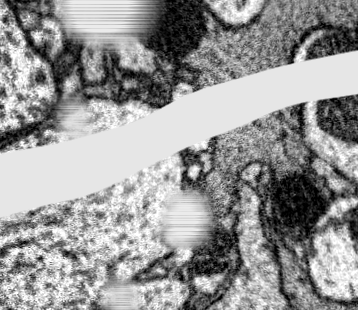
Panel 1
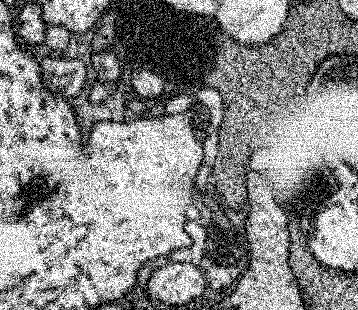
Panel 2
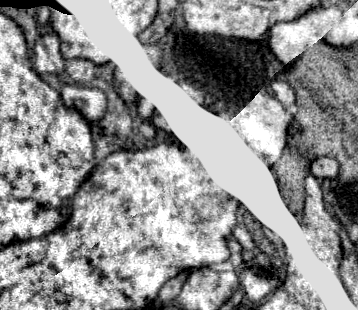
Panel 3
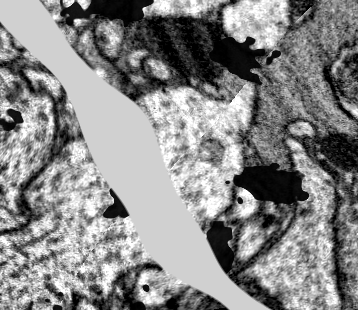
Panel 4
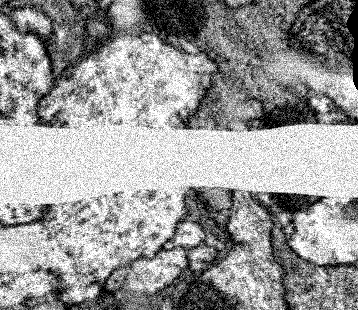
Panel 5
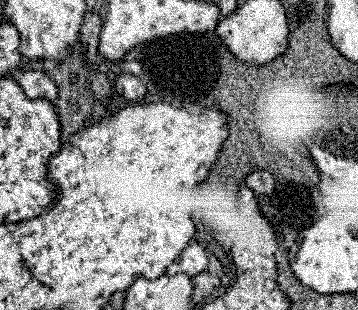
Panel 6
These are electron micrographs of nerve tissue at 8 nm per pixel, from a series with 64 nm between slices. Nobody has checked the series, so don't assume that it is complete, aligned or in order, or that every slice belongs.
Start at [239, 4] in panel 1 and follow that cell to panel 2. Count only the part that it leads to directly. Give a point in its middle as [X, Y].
[252, 16]

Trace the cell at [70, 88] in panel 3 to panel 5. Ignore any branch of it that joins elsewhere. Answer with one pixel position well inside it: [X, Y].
[28, 21]

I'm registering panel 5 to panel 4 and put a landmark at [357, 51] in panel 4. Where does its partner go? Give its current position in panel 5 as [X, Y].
[311, 5]

